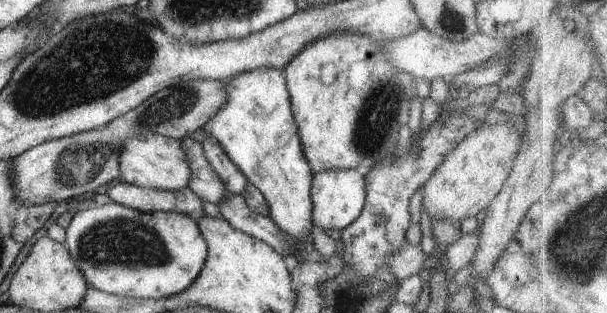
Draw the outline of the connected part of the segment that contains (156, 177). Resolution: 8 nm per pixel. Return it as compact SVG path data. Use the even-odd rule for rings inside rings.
M149 132L128 140L120 156L121 179L125 183L159 189L159 191L177 191L188 186L191 171L188 156L179 140L173 140L155 132Z

